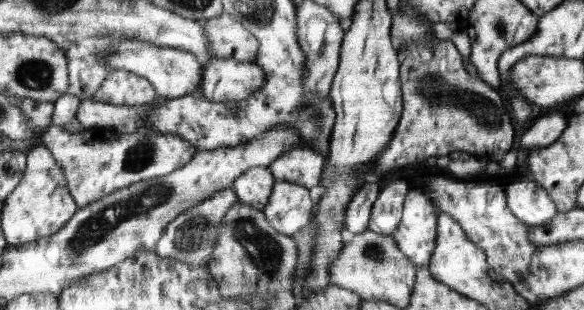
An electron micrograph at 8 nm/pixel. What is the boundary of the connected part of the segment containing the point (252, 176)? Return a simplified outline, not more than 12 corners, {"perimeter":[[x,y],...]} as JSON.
{"perimeter":[[252,167],[233,182],[240,202],[262,211],[275,183],[269,167]]}

